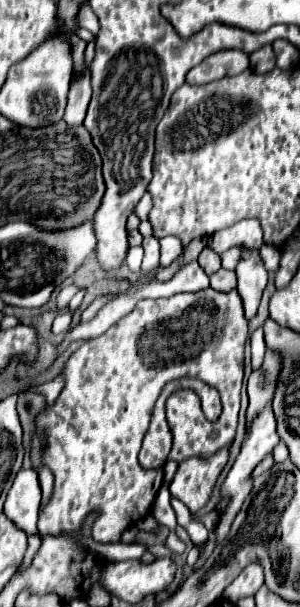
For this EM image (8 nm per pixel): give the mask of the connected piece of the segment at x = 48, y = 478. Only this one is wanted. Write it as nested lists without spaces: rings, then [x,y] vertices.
[[[40,469],[38,475],[40,475],[40,487],[42,487],[42,505],[40,505],[40,509],[44,509],[44,505],[48,503],[48,497],[52,495],[54,477],[52,477],[52,473],[48,469]]]

